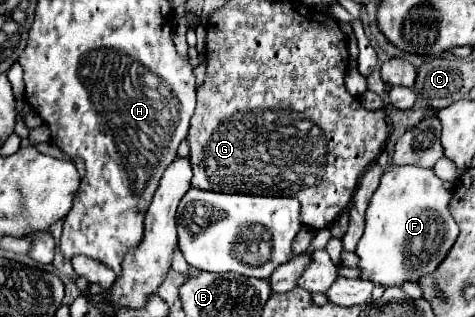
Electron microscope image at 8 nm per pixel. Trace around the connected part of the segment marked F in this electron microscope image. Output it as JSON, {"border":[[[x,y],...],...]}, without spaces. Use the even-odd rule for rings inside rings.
{"border":[[[391,167],[381,177],[381,185],[373,193],[365,215],[365,233],[357,245],[361,277],[393,287],[435,271],[459,235],[457,223],[447,211],[449,199],[451,183],[441,181],[433,169]]]}

